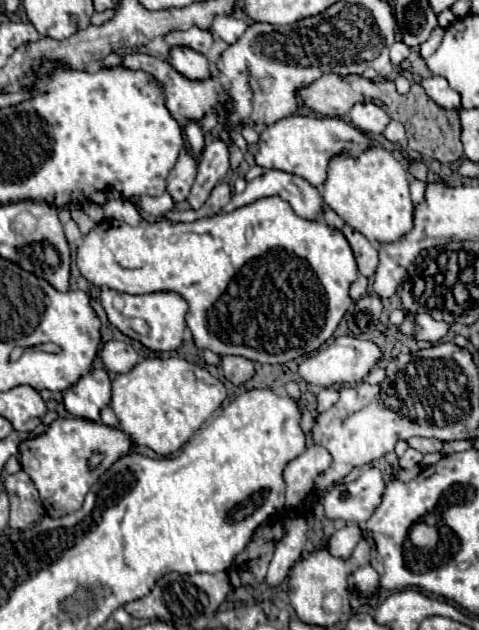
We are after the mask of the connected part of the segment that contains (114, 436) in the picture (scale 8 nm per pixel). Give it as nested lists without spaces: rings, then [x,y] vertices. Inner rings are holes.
[[[60,417],[42,435],[30,437],[20,443],[20,465],[22,471],[30,475],[34,481],[42,505],[50,517],[62,517],[78,511],[84,503],[88,489],[96,483],[96,479],[122,455],[132,451],[134,439],[116,427],[106,427],[104,423],[96,423],[82,417]],[[92,451],[102,451],[106,457],[102,465],[94,471],[88,469],[88,457]]]

